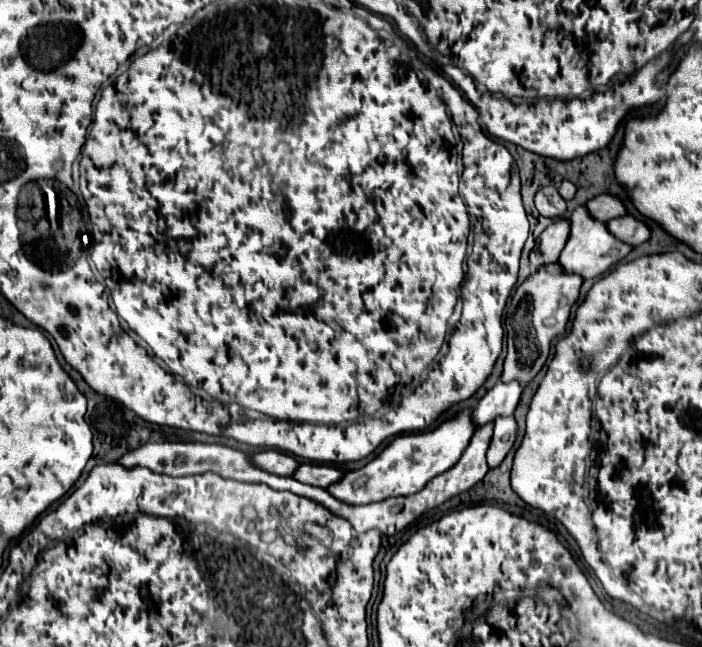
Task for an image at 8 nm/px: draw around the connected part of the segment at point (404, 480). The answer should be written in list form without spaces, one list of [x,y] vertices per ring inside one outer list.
[[[466,408],[458,412],[454,418],[442,420],[434,430],[428,432],[416,432],[416,434],[402,434],[394,438],[372,462],[368,462],[360,470],[352,470],[344,476],[344,480],[332,484],[328,492],[336,496],[342,502],[348,504],[368,504],[376,500],[384,500],[390,496],[408,496],[424,488],[424,484],[452,468],[464,448],[468,446],[472,434],[474,434],[474,422],[472,422],[472,410]]]

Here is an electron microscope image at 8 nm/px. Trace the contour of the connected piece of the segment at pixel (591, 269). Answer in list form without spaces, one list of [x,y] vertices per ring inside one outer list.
[[[576,206],[570,220],[572,220],[572,232],[570,232],[566,248],[562,250],[560,260],[558,260],[566,272],[576,272],[584,280],[596,278],[596,276],[608,272],[614,264],[622,262],[634,250],[634,248],[630,248],[630,244],[622,244],[622,242],[614,240],[614,236],[610,236],[610,232],[606,232],[606,224],[598,224],[598,220],[594,220],[590,216],[590,212],[586,212],[586,206]]]

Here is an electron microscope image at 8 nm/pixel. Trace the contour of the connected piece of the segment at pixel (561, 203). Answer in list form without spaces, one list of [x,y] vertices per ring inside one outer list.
[[[554,186],[540,188],[536,192],[534,202],[536,202],[538,212],[546,218],[560,218],[566,214],[566,200],[562,200],[558,188],[554,188]]]

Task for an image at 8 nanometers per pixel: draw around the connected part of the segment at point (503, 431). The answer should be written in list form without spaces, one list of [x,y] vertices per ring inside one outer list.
[[[514,414],[500,416],[496,420],[494,436],[492,436],[492,442],[488,448],[488,466],[490,468],[496,468],[504,460],[504,456],[508,454],[508,450],[512,448],[514,440],[516,440],[516,434],[518,434],[518,424],[516,424]]]

